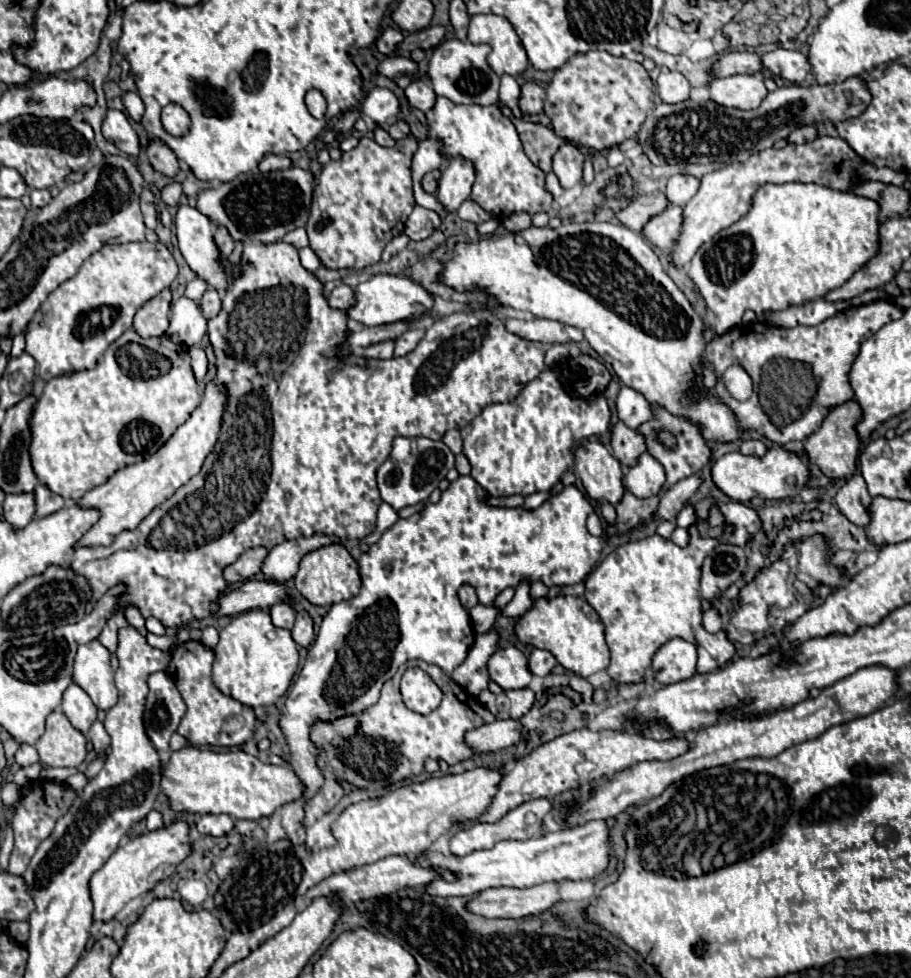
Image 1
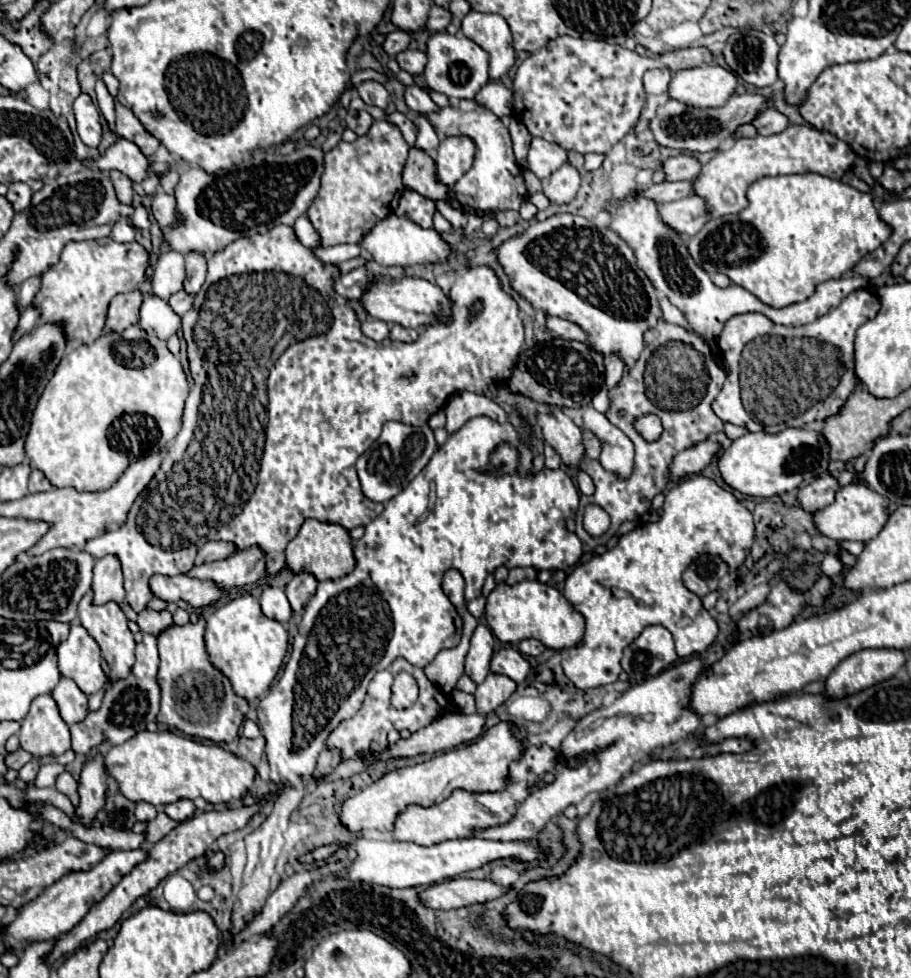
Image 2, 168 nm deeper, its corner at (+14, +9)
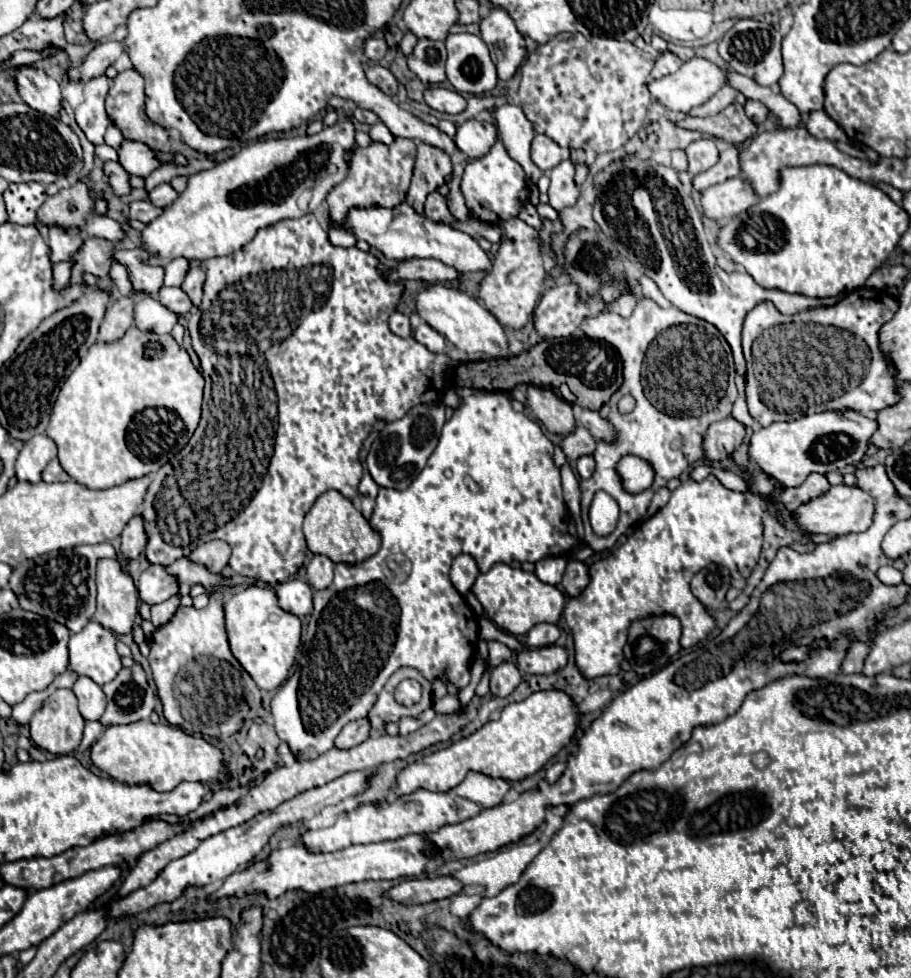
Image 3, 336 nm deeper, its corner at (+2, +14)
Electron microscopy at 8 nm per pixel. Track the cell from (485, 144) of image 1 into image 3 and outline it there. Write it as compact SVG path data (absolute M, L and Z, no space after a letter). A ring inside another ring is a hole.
M500 138L496 140L494 150L490 150L486 156L482 156L478 160L470 160L466 164L460 190L466 198L466 206L468 206L470 214L476 216L478 220L490 222L490 224L500 224L504 220L518 216L520 208L524 204L528 204L528 194L530 194L522 166L508 156Z

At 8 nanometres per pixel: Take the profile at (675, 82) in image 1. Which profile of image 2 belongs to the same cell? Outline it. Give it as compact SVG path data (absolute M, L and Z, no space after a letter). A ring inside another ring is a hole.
M652 69L644 75L644 89L646 89L646 93L662 95L662 93L666 93L670 79L672 79L670 69Z

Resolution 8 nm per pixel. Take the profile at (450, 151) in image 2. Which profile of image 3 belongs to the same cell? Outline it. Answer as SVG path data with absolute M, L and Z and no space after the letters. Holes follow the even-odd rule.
M468 120L458 126L454 142L458 150L464 152L468 158L482 158L496 142L496 126L492 122Z

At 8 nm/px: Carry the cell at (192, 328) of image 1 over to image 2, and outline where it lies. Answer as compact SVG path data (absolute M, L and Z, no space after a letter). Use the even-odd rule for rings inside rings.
M148 295L142 301L138 325L146 333L152 333L160 339L168 339L170 335L178 333L180 317L170 309L170 305L164 299L160 299L156 295Z

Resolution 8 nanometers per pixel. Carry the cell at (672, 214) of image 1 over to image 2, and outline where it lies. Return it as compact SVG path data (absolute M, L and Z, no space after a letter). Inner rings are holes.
M696 195L660 205L660 215L664 223L674 227L682 235L690 231L692 235L696 235L704 227L704 223L710 219L708 209L704 209L704 201L700 201L700 197Z

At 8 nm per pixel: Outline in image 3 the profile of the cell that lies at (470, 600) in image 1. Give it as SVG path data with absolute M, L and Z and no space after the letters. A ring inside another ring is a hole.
M460 554L460 556L452 562L450 580L452 580L454 588L456 588L460 594L470 592L470 588L474 586L478 574L480 574L480 572L478 572L478 566L476 566L474 558L468 556L468 554Z

